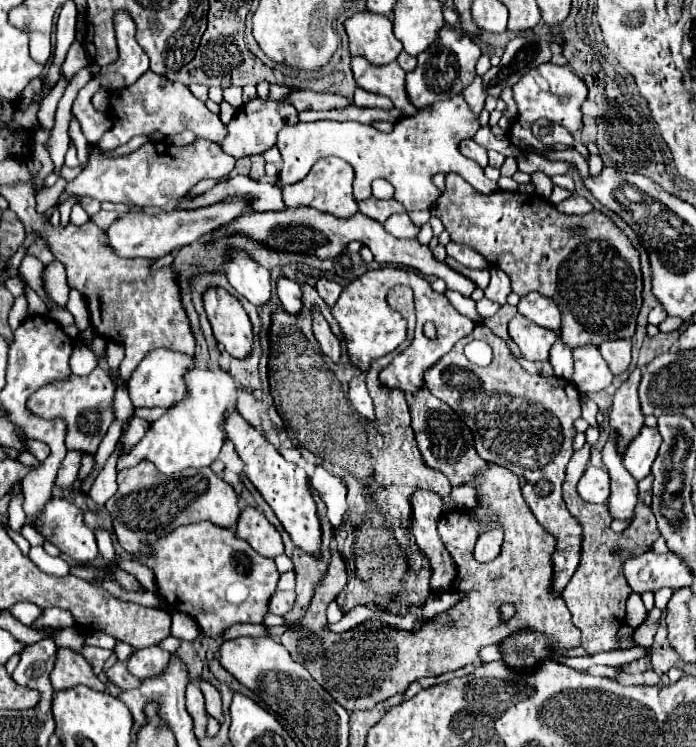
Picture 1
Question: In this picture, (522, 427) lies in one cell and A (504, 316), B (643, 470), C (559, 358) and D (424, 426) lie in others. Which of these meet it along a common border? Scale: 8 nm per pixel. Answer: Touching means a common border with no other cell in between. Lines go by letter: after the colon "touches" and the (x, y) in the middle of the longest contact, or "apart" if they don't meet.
A: touches (493, 332)
B: apart
C: touches (562, 377)
D: touches (460, 418)

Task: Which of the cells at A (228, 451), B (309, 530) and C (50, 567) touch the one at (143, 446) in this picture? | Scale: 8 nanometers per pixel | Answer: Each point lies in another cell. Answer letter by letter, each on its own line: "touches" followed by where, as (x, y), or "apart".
A: touches (219, 453)
B: touches (223, 421)
C: apart

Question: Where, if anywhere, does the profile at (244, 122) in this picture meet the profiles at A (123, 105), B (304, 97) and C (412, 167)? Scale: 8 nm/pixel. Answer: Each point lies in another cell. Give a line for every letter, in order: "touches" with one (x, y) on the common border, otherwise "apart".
A: touches (227, 134)
B: touches (291, 103)
C: touches (283, 128)

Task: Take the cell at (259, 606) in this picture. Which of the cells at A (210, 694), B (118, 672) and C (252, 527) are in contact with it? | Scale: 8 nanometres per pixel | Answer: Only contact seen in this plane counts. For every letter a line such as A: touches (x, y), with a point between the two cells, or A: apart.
A: apart
B: apart
C: touches (251, 545)

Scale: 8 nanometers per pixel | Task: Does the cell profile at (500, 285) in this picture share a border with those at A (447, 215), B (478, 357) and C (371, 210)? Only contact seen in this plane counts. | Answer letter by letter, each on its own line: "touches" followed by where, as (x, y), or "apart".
A: touches (505, 273)
B: apart
C: apart

